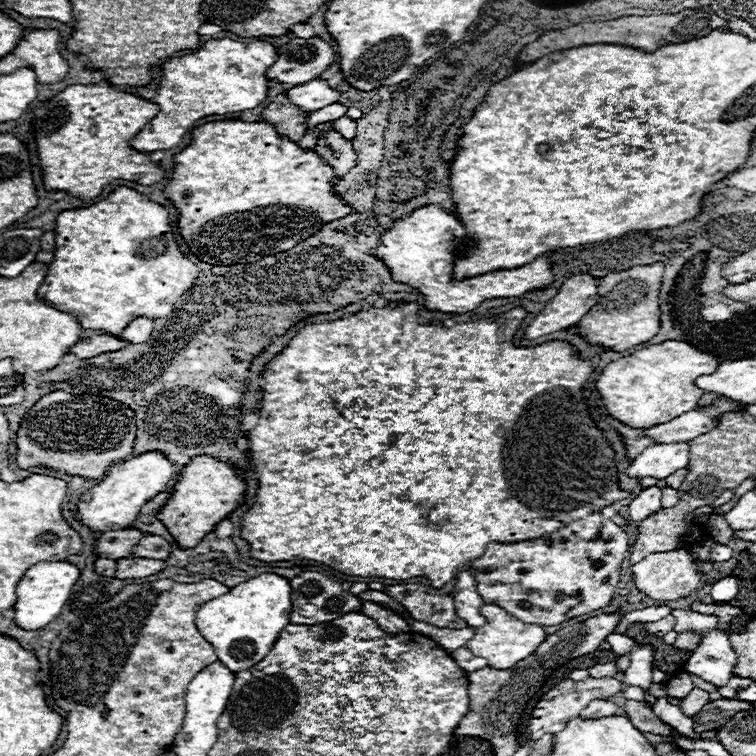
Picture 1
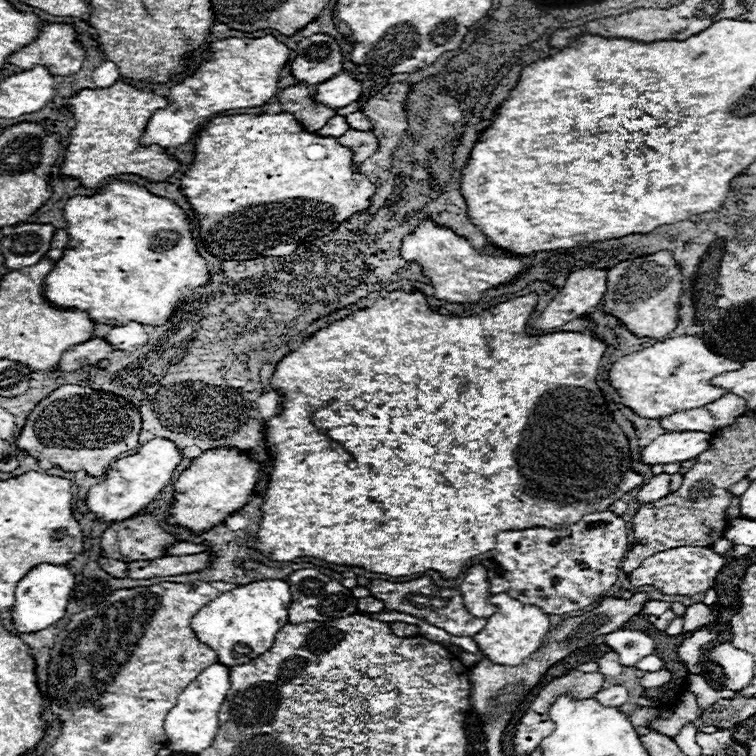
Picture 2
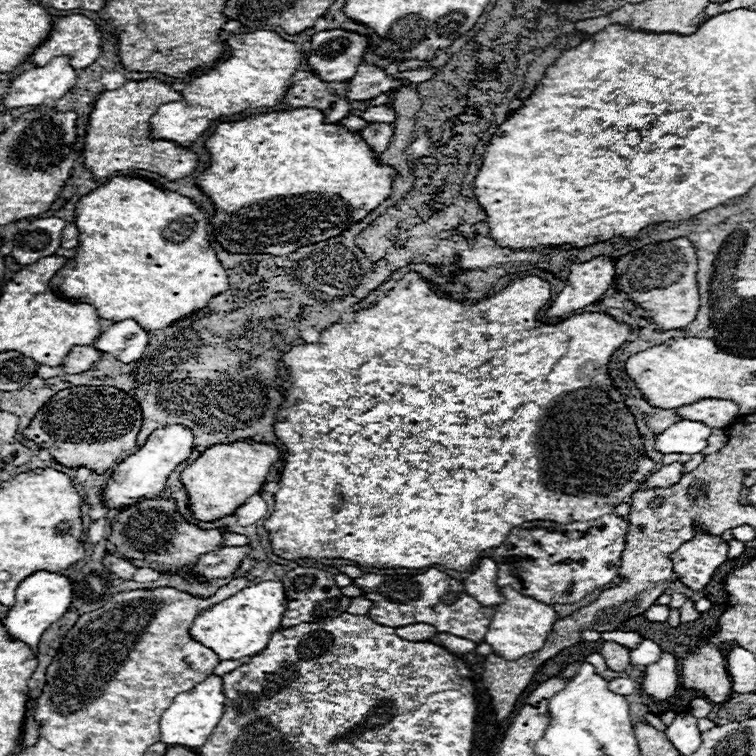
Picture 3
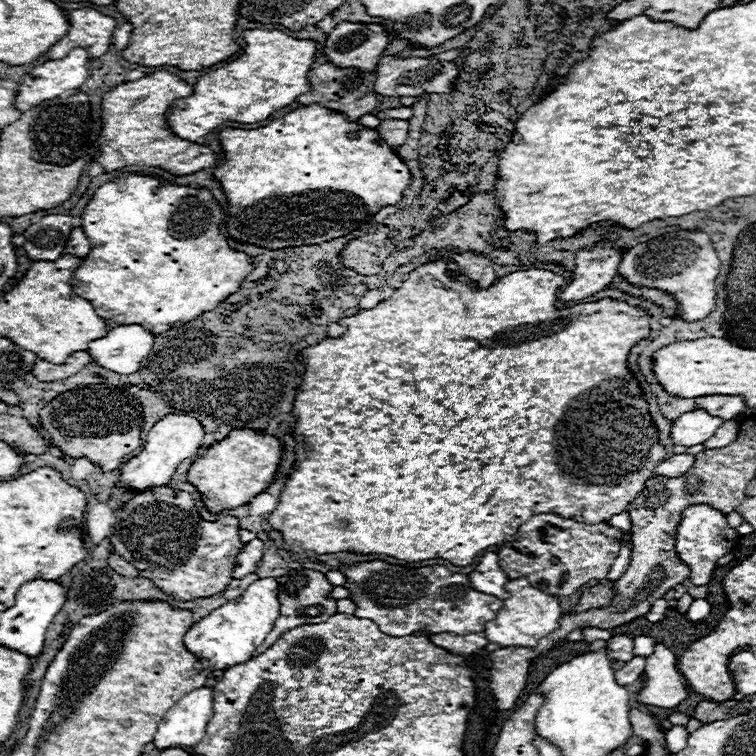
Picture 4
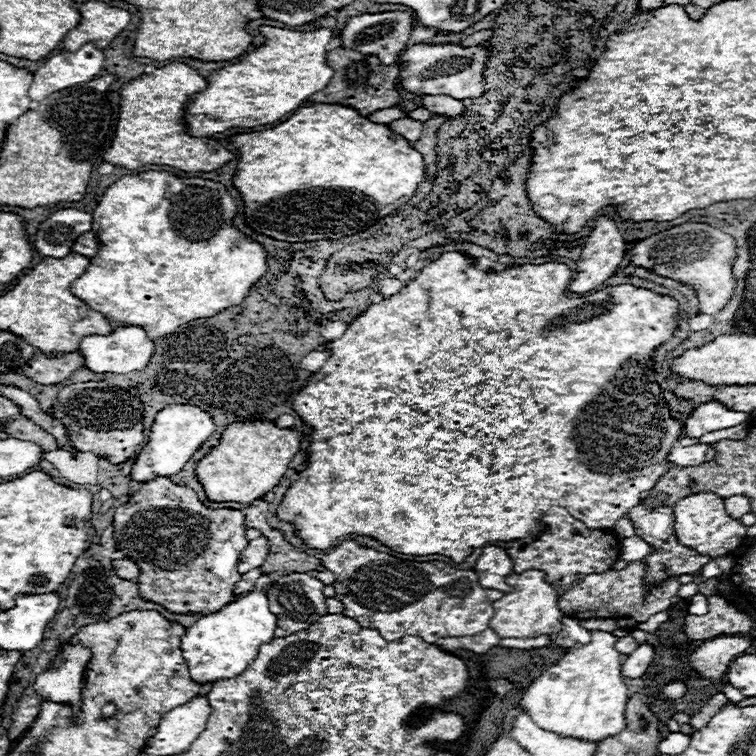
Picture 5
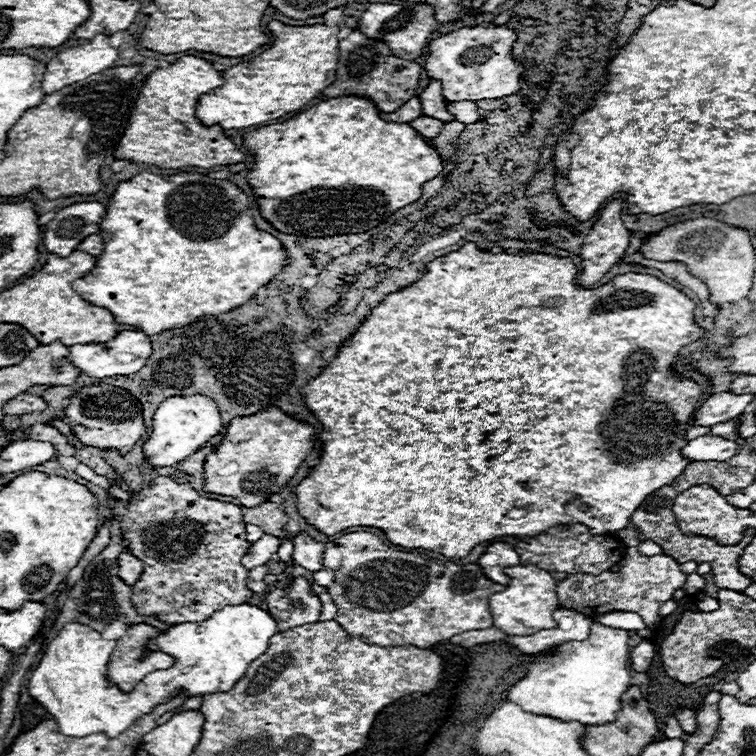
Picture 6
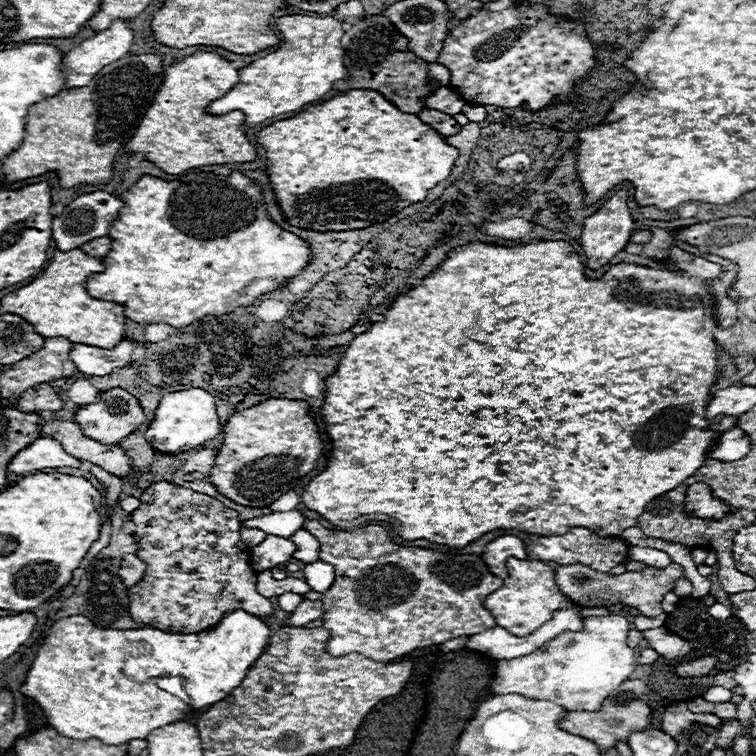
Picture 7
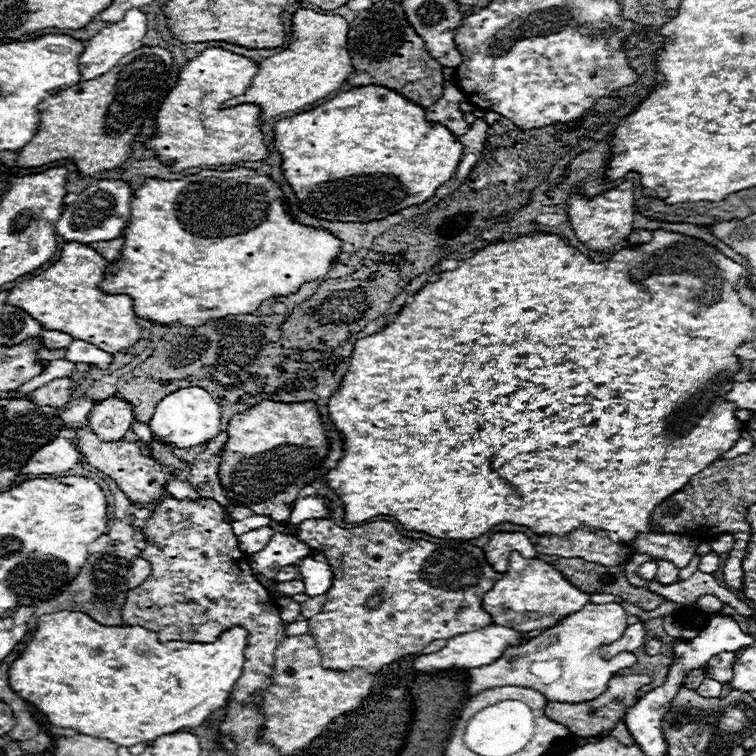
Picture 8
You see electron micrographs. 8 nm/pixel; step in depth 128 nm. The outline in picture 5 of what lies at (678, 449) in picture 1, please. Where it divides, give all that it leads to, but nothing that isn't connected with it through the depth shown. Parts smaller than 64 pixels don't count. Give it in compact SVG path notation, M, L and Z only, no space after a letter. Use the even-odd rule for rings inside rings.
M710 400L710 402L696 406L690 412L690 416L684 420L684 434L692 438L700 438L706 432L730 428L746 420L748 420L746 412L736 412L736 410L730 410L722 402Z

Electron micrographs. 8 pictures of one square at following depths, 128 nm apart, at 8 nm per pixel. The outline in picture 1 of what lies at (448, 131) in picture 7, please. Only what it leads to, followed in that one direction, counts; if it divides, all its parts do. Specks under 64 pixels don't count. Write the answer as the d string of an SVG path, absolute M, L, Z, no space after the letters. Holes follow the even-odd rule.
M336 130L324 132L322 138L316 144L316 150L320 152L320 156L324 156L324 160L328 164L332 164L338 178L356 166L358 154L356 154L356 150L352 146L352 140L346 140Z

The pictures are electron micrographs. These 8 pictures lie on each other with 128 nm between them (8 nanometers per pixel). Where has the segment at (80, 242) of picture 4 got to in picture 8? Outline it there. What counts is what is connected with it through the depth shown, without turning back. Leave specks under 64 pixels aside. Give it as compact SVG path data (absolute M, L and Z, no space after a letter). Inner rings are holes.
M120 238L120 240L93 242L89 246L94 248L94 250L98 250L104 260L114 262L118 258L118 254L120 254L120 248L124 246L124 240Z

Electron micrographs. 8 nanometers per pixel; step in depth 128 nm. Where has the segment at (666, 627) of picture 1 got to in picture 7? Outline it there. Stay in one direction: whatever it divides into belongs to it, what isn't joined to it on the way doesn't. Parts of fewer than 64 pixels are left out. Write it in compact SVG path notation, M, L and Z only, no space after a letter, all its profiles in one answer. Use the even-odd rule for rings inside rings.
M568 564L568 566L556 568L556 584L574 602L578 602L582 606L610 606L610 604L624 602L624 604L638 608L642 612L642 616L662 614L664 594L674 588L674 582L678 576L684 576L682 568L678 564L670 564L664 570L648 566L646 572L624 572L620 576L596 572L588 566L580 566L580 564Z

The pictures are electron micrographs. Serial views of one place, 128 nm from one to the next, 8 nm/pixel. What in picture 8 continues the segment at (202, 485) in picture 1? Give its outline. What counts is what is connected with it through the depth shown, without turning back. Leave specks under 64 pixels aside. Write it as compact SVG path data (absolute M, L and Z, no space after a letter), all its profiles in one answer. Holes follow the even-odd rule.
M264 400L248 408L248 412L232 416L228 424L228 442L220 460L224 496L234 506L244 506L282 524L290 518L292 504L298 500L300 490L310 484L326 454L328 438L316 402Z

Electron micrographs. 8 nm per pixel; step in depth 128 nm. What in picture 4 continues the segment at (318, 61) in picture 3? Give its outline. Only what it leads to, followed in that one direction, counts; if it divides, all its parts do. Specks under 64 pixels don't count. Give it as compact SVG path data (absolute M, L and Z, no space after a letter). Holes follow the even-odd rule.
M340 22L324 40L322 52L334 64L372 72L392 40L394 36L382 24Z

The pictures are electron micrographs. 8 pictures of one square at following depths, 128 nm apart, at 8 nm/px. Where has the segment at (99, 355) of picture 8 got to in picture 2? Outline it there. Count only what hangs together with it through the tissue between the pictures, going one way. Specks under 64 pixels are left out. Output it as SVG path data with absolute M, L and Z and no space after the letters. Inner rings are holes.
M128 322L126 326L112 326L104 340L108 344L112 344L114 350L134 352L136 348L140 348L148 342L148 332L146 332L146 326L142 326L138 322Z

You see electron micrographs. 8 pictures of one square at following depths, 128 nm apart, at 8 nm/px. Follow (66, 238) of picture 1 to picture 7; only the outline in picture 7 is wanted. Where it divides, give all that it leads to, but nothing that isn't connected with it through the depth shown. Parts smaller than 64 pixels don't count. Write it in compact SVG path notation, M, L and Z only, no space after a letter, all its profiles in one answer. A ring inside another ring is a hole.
M234 170L230 176L220 176L214 172L200 172L200 174L188 174L182 176L180 180L162 180L156 176L142 176L128 192L122 194L122 200L126 202L124 212L120 212L120 216L116 218L116 224L112 224L112 250L108 252L108 256L104 258L106 270L100 274L92 274L88 278L88 294L100 300L108 300L108 302L126 302L126 310L124 314L134 320L134 322L146 322L146 324L168 324L172 328L184 328L190 326L192 322L204 318L204 316L222 316L222 314L230 314L234 312L234 308L238 306L252 306L256 302L256 298L260 298L266 292L272 292L276 288L282 288L290 278L294 278L298 272L302 272L308 264L310 264L310 244L288 232L282 230L266 212L266 204L262 200L262 186L258 182L254 182L252 178L244 176L242 172Z

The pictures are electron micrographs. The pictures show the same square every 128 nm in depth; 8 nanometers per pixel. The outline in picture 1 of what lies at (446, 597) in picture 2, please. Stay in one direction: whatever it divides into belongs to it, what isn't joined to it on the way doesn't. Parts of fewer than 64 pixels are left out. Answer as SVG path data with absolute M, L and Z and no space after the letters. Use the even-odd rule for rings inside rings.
M420 582L386 586L384 592L420 622L428 622L438 628L468 628L468 624L456 616L454 598L450 594L428 594L426 586Z

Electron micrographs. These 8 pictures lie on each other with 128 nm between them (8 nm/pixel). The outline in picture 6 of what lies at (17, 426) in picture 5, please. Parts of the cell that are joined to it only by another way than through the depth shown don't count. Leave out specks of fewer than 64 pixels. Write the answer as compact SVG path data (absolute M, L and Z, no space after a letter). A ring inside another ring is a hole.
M32 424L30 428L24 430L24 434L30 440L42 440L42 442L52 442L54 448L58 450L58 454L62 456L74 456L74 446L68 444L68 438L54 426L46 426L46 424Z

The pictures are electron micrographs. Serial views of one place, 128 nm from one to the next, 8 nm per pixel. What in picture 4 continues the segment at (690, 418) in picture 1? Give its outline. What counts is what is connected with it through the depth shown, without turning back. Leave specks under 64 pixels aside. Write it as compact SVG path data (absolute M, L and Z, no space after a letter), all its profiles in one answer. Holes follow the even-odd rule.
M722 394L700 396L700 398L696 398L696 404L698 404L696 408L704 408L706 412L726 418L726 420L738 416L746 408L742 396L722 396Z

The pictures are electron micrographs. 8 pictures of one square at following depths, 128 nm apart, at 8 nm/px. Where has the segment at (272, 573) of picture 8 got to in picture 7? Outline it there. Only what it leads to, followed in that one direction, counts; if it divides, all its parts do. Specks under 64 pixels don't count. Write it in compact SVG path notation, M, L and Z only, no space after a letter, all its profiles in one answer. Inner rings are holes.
M266 536L264 542L250 548L250 566L256 572L272 570L278 564L284 564L296 552L296 544L282 536Z

